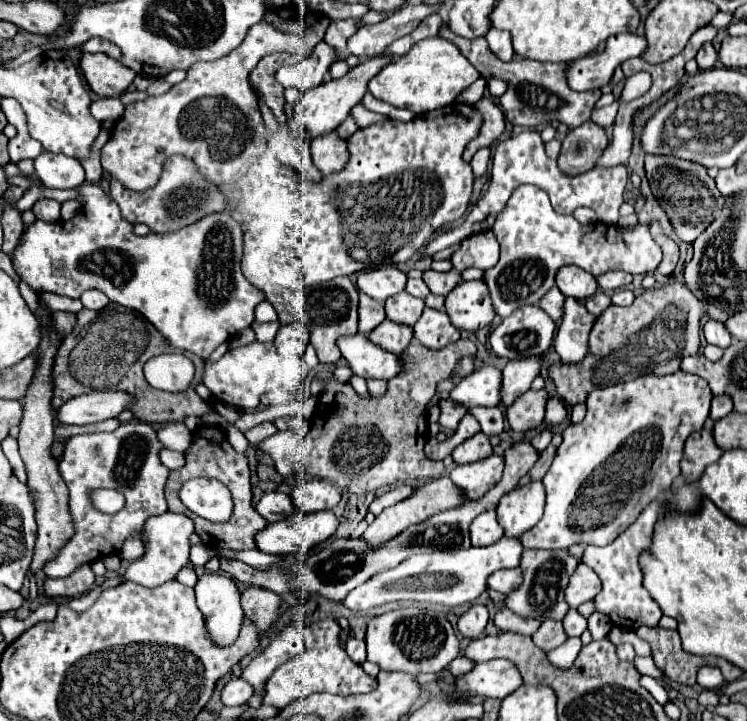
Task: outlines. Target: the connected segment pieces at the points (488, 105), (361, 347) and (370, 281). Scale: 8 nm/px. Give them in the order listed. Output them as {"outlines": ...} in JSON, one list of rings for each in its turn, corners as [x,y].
{"outlines":[[[[480,98],[476,104],[474,104],[474,110],[480,112],[482,116],[482,126],[480,126],[480,132],[478,136],[468,142],[466,150],[464,150],[464,160],[470,162],[470,158],[474,156],[476,150],[480,150],[482,146],[490,146],[492,142],[496,142],[500,138],[500,134],[504,132],[504,116],[500,112],[500,108],[490,100],[490,98]]],[[[360,332],[356,336],[342,336],[338,340],[338,348],[352,372],[362,378],[390,380],[402,372],[400,356],[390,354],[380,346],[374,346]]],[[[376,268],[370,272],[362,272],[358,276],[356,286],[374,298],[376,302],[386,302],[388,298],[396,296],[406,286],[406,274],[398,268]]]]}

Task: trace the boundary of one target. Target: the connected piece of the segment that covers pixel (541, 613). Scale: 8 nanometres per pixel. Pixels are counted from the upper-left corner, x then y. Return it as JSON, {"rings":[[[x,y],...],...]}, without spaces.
{"rings":[[[524,550],[520,568],[524,570],[524,584],[508,594],[504,604],[498,604],[498,610],[510,608],[516,614],[526,614],[528,618],[538,620],[562,620],[568,612],[568,604],[564,600],[564,588],[568,586],[568,578],[576,570],[578,560],[568,550]]]}

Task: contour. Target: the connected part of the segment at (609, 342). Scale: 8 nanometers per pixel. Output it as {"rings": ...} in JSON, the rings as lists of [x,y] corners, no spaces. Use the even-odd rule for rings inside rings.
{"rings":[[[666,284],[662,288],[646,290],[640,294],[632,306],[608,306],[596,320],[590,332],[590,354],[584,362],[566,366],[552,364],[550,378],[556,384],[560,398],[568,404],[586,402],[588,394],[596,388],[612,386],[618,382],[630,382],[642,374],[674,374],[680,368],[680,360],[684,356],[692,356],[698,352],[700,338],[698,326],[702,312],[708,312],[710,318],[720,322],[726,320],[726,312],[716,310],[714,306],[706,306],[688,294],[684,284]]]}

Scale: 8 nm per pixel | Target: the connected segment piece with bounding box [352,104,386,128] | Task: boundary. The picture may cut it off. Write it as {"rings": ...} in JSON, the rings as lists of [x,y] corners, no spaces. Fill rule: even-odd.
{"rings":[[[356,104],[356,106],[354,106],[352,116],[356,118],[356,122],[358,122],[358,126],[360,126],[360,128],[366,128],[366,126],[370,126],[370,124],[380,122],[380,120],[384,120],[384,118],[386,118],[386,116],[382,116],[382,114],[376,114],[376,112],[366,110],[362,104]]]}

